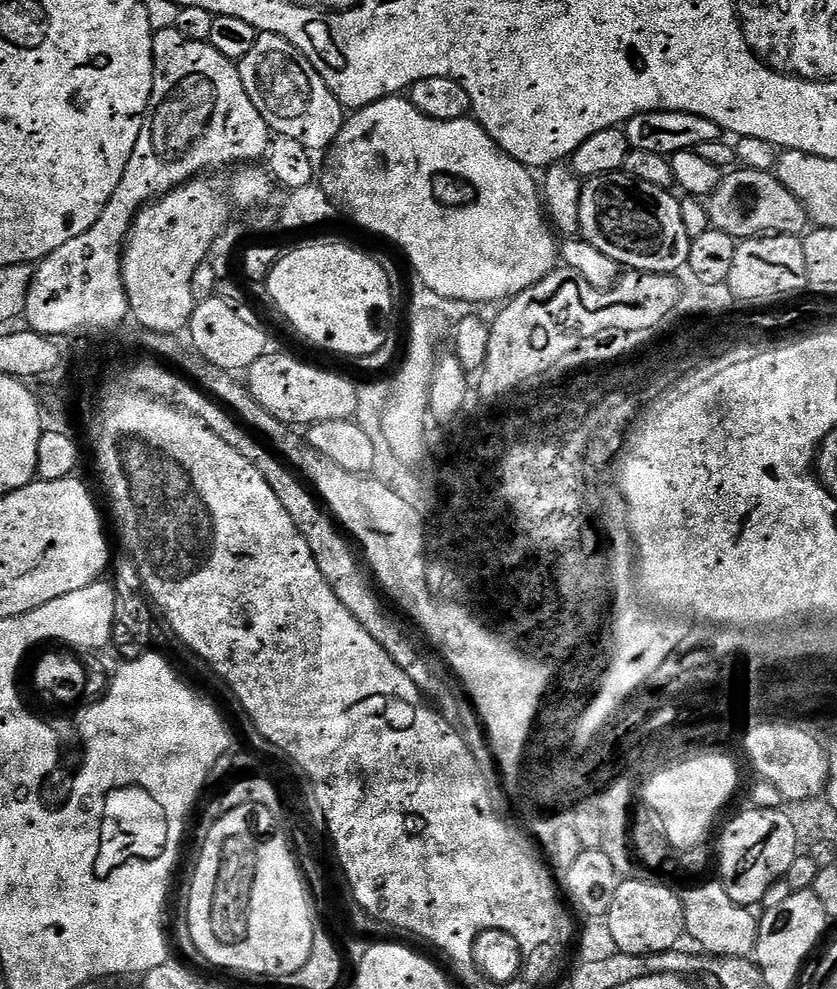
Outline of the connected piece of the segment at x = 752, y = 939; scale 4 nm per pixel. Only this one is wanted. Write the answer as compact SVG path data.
M723 883L704 884L683 893L684 926L689 937L693 936L709 956L751 957L756 951L756 939L760 934L758 916L751 907L734 902L726 894Z

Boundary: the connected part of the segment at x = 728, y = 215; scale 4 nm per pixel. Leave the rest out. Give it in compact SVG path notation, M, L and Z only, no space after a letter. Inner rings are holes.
M743 166L729 171L721 179L712 195L707 197L706 207L709 225L722 230L722 234L730 234L737 242L754 240L758 236L800 236L810 224L802 202L798 202L772 172Z

